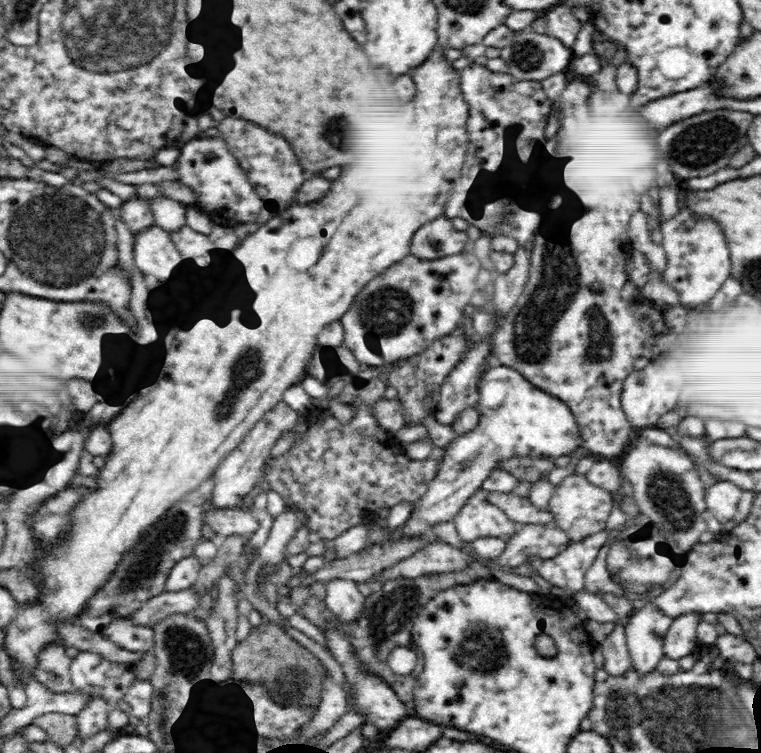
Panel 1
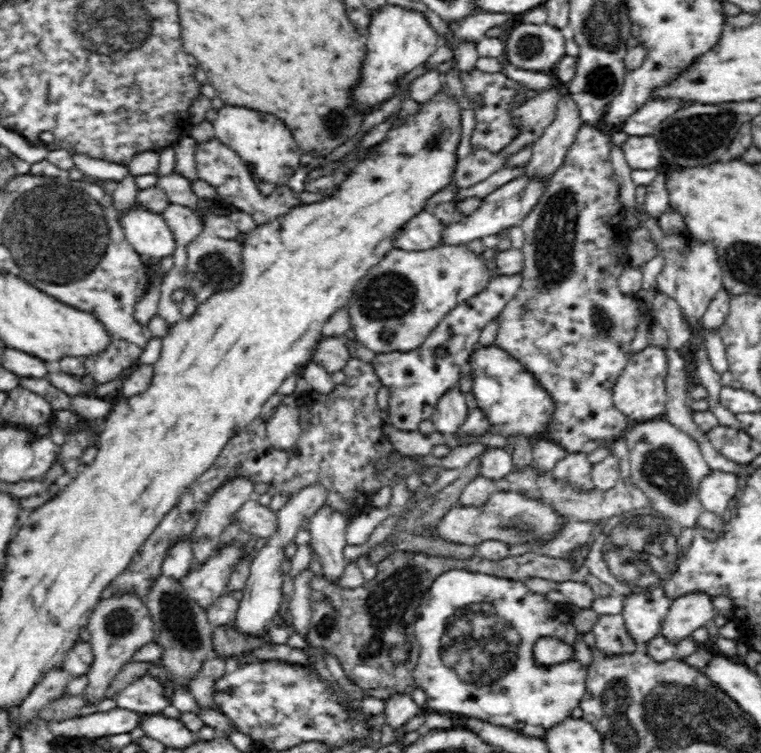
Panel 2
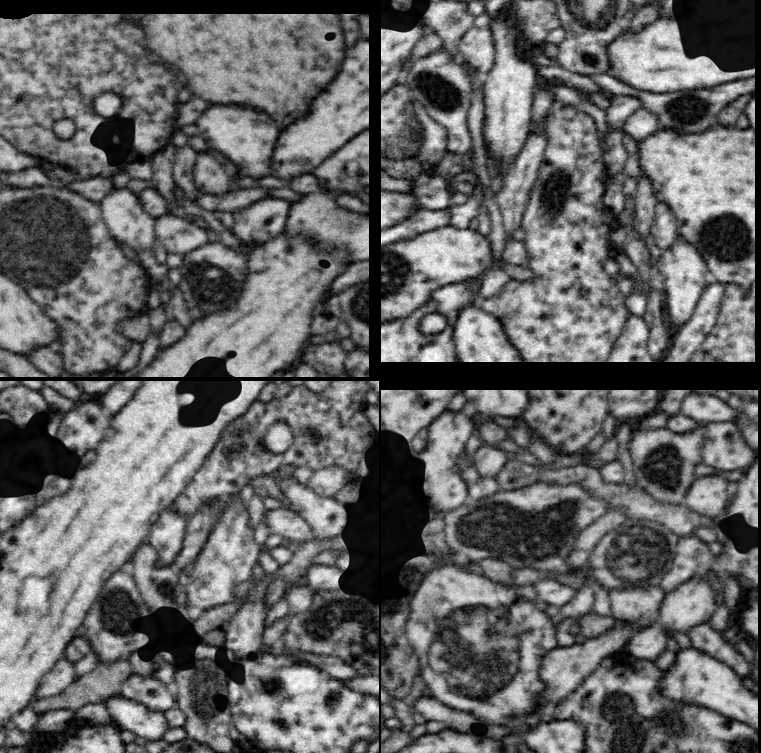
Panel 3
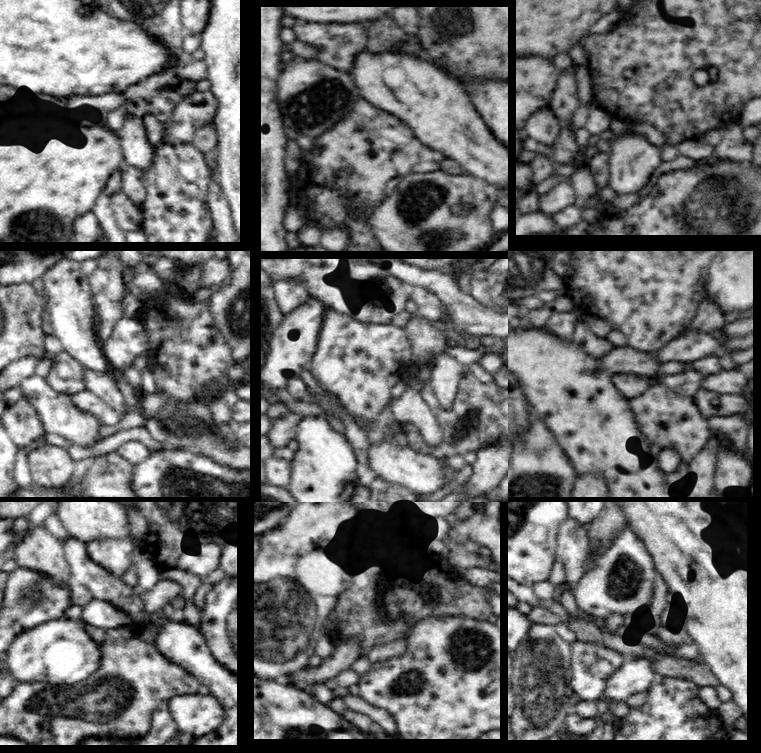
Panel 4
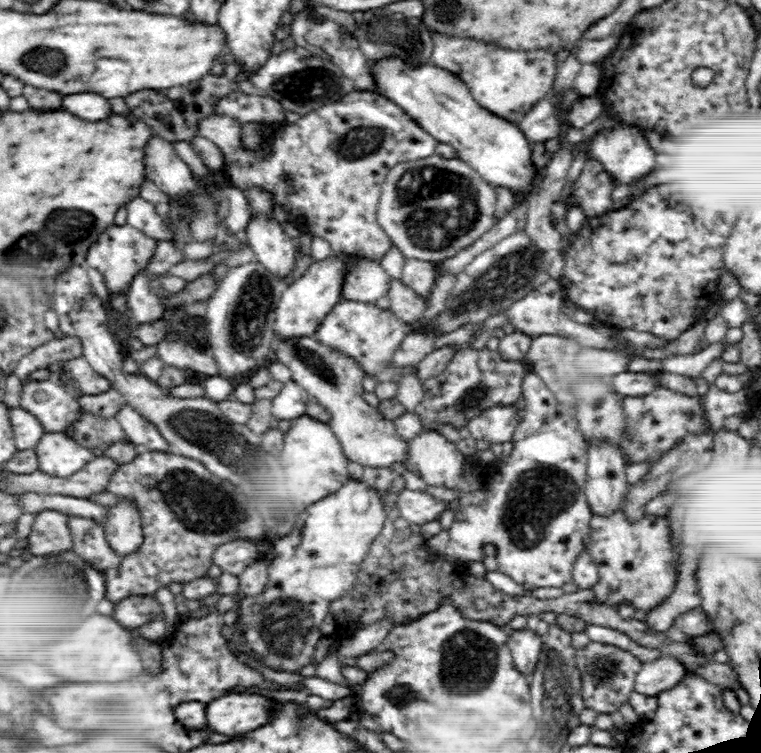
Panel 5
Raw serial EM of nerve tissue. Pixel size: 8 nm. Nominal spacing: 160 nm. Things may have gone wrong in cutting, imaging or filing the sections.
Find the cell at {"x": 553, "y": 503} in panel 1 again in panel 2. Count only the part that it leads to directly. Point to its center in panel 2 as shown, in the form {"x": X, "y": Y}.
{"x": 575, "y": 470}

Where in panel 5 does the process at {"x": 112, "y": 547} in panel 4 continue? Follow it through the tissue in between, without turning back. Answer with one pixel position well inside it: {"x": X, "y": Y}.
{"x": 122, "y": 527}

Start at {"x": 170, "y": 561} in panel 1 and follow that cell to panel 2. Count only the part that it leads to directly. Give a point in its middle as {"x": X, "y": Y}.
{"x": 342, "y": 437}

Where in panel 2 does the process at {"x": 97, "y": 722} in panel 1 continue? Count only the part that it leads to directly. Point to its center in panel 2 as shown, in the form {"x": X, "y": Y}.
{"x": 122, "y": 625}

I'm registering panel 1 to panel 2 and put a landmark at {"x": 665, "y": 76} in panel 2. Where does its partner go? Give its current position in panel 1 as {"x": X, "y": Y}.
{"x": 665, "y": 76}

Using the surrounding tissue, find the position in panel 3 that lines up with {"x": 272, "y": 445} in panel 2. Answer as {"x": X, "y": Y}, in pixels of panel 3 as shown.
{"x": 270, "y": 449}

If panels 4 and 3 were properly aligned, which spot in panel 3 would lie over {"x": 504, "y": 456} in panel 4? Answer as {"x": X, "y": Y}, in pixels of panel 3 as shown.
{"x": 261, "y": 452}

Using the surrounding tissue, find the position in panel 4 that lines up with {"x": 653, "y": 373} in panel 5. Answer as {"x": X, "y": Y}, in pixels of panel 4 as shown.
{"x": 644, "y": 368}

